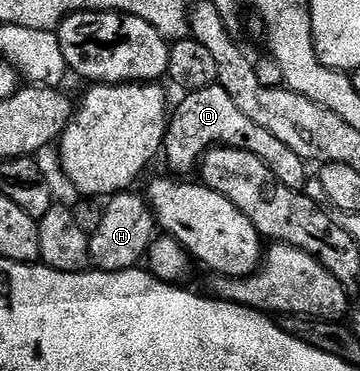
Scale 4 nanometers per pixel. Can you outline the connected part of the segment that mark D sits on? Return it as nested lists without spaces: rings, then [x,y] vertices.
[[[220,85],[204,87],[198,91],[190,91],[184,96],[185,100],[177,107],[177,112],[170,114],[165,128],[165,142],[163,144],[163,160],[170,167],[172,174],[185,177],[189,170],[196,168],[207,151],[212,147],[234,147],[244,151],[254,151],[265,164],[275,172],[279,181],[289,187],[304,188],[306,160],[299,157],[299,153],[291,153],[283,141],[271,137],[267,129],[259,129],[251,117],[240,111],[239,105],[227,97],[227,89]]]

